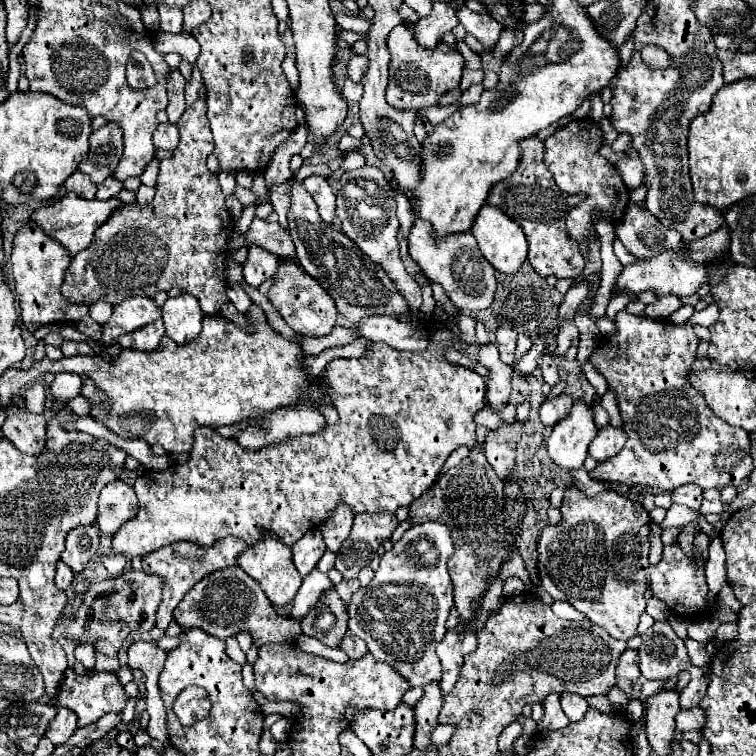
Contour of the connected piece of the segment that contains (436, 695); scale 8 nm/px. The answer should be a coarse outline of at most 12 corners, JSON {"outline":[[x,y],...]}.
{"outline":[[427,684],[415,706],[415,748],[431,748],[443,704],[439,684]]}

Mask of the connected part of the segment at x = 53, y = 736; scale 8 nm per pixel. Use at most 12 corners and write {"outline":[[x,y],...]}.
{"outline":[[57,708],[45,736],[55,746],[67,742],[77,730],[77,716]]}

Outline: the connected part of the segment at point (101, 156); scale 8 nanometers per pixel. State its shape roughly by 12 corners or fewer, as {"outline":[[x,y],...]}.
{"outline":[[123,128],[93,130],[79,170],[95,184],[111,176],[123,152]]}

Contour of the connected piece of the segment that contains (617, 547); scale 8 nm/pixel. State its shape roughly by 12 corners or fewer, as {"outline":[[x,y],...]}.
{"outline":[[565,490],[537,574],[617,640],[651,598],[643,506]]}

